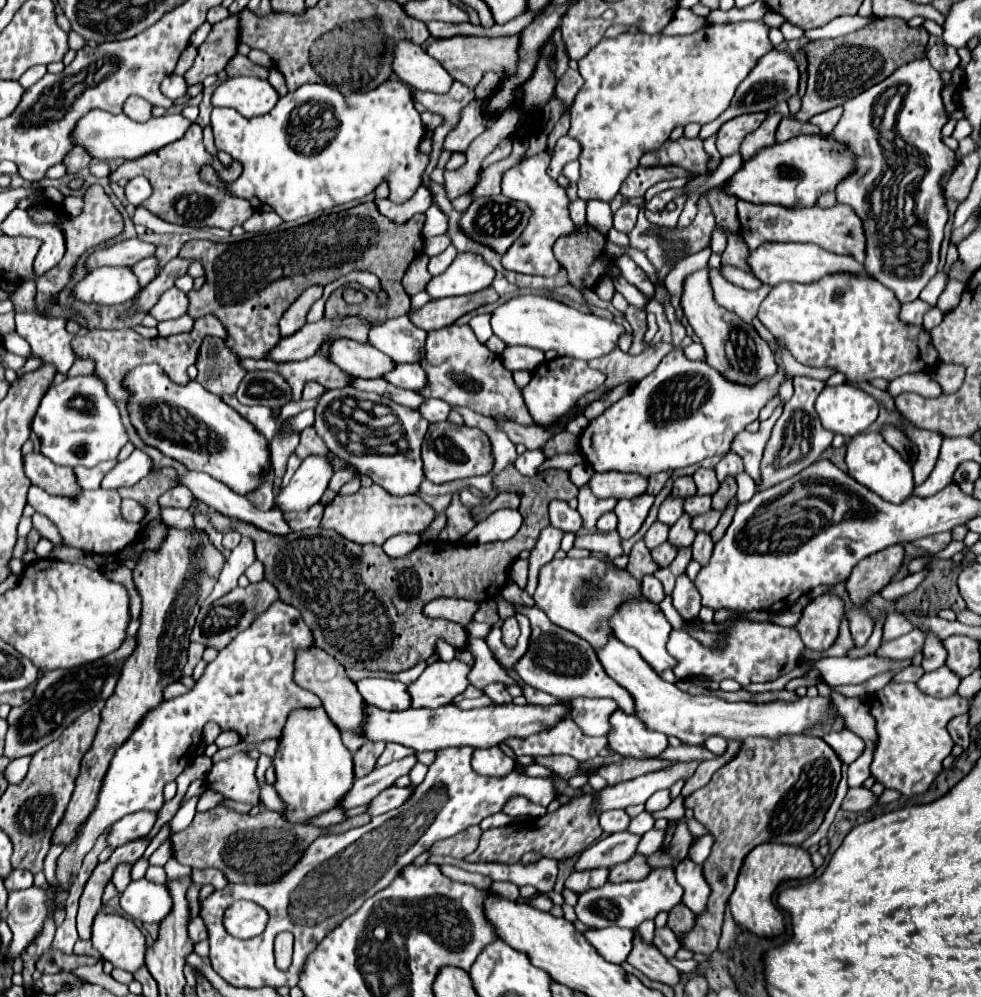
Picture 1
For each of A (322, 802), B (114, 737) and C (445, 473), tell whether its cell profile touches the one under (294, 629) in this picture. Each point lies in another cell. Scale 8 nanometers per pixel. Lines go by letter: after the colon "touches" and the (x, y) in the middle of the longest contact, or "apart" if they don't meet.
A: touches (291, 713)
B: touches (107, 771)
C: apart

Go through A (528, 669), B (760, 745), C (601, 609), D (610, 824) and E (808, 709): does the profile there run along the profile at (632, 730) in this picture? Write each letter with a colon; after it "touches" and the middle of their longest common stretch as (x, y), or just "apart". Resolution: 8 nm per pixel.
A: touches (626, 712)
B: apart
C: apart
D: apart
E: touches (651, 728)

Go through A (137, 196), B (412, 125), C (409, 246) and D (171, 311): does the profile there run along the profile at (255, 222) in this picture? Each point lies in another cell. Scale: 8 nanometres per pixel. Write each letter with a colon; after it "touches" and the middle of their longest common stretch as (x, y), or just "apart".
A: apart
B: touches (271, 209)
C: touches (263, 232)
D: apart

